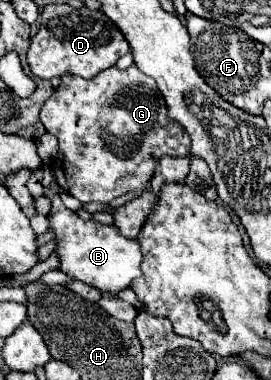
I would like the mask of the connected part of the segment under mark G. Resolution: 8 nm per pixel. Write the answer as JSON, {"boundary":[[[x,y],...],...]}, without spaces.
{"boundary":[[[135,64],[127,70],[107,68],[95,78],[63,76],[53,96],[41,108],[41,122],[45,130],[59,140],[59,154],[51,166],[57,184],[81,202],[103,202],[119,198],[125,192],[145,188],[153,178],[153,168],[161,156],[187,156],[191,140],[177,124],[167,116],[165,100],[157,90],[155,80],[145,76]]]}

